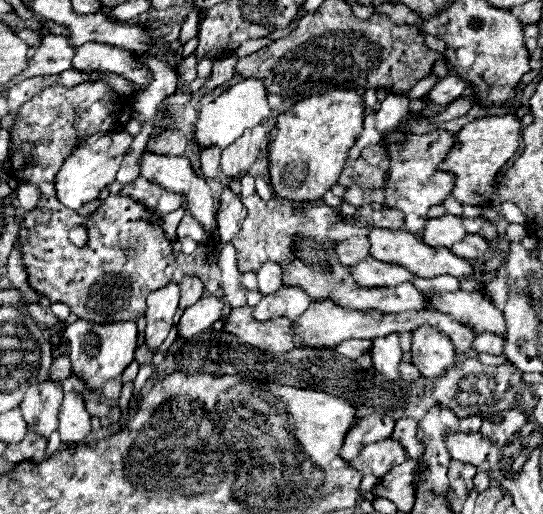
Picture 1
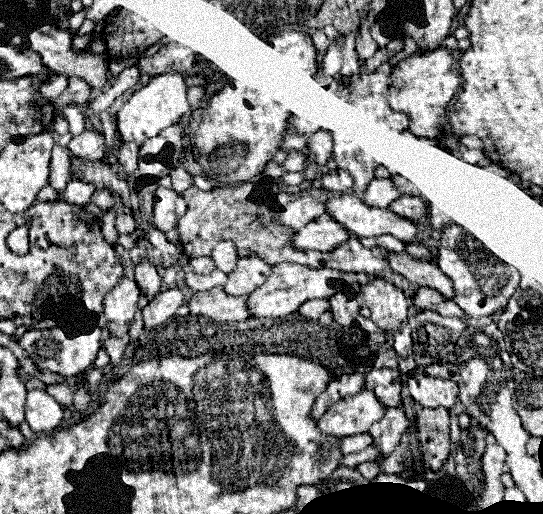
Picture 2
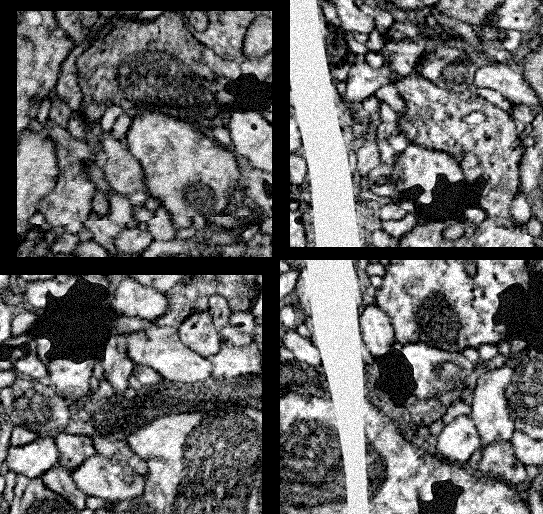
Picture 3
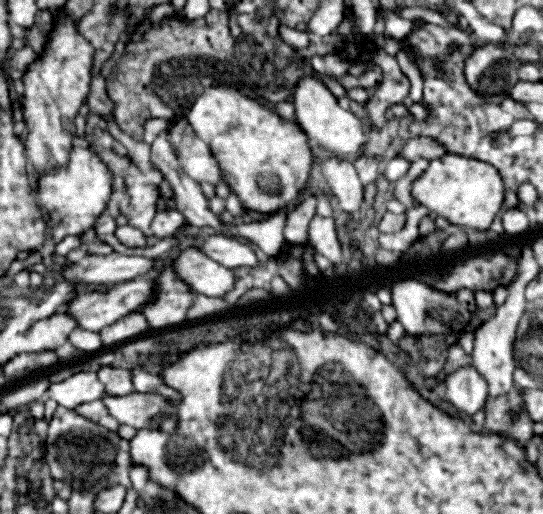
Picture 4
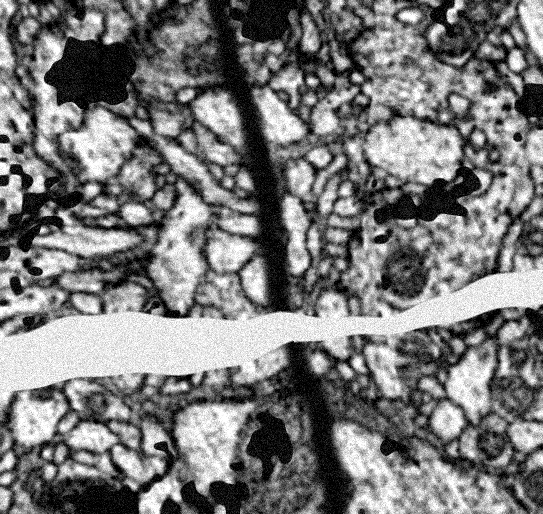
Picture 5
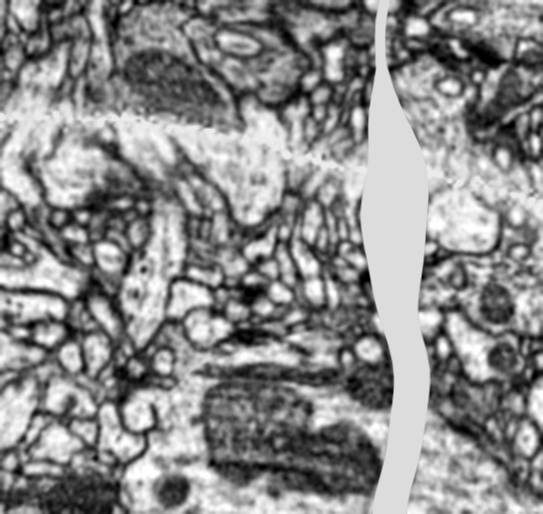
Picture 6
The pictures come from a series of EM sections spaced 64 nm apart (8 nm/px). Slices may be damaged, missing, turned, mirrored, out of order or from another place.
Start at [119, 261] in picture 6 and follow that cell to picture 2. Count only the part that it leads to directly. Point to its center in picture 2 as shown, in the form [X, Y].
[380, 192]

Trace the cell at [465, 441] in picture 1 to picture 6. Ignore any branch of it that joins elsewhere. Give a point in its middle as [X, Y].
[54, 442]

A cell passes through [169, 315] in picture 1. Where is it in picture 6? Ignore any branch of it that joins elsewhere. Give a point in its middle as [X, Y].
[425, 317]

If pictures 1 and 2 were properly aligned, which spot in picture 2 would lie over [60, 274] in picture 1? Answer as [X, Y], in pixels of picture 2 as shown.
[0, 289]

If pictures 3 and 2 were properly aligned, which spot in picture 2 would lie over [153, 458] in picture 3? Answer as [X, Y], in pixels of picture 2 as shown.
[309, 393]

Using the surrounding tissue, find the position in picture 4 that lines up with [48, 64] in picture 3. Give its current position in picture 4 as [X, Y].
[78, 70]

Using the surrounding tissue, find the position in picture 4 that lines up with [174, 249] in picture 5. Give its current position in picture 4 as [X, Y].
[169, 275]

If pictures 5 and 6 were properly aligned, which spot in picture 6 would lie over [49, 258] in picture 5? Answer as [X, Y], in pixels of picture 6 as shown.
[35, 299]

